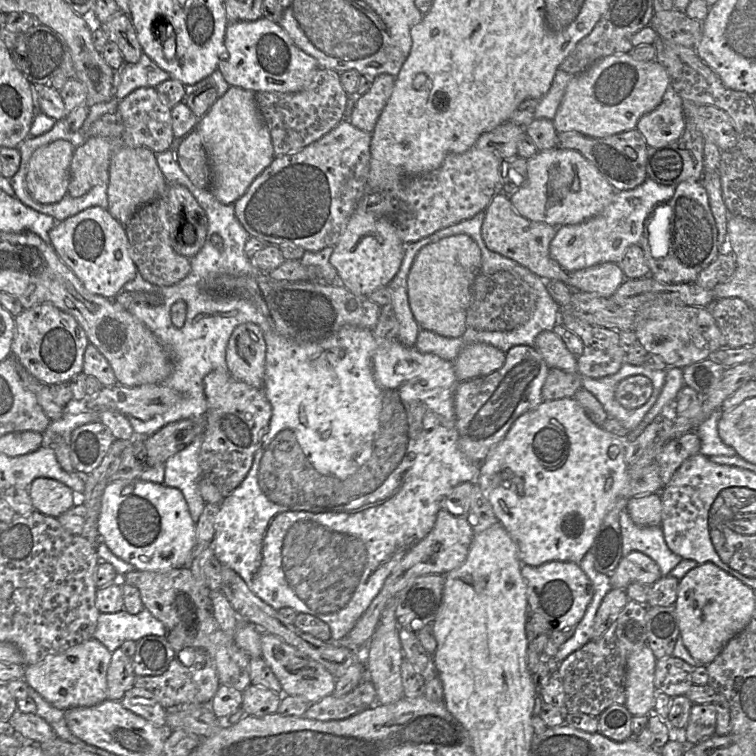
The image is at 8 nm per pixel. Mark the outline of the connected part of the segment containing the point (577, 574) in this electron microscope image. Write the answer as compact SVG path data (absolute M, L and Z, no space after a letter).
M550 561L536 567L522 564L521 575L527 586L528 610L542 619L547 632L575 629L594 593L591 580L579 564L562 561Z

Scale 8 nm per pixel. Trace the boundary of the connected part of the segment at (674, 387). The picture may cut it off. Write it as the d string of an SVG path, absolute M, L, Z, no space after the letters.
M667 367L665 369L665 381L662 386L660 395L655 404L645 415L640 424L629 431L626 435L626 444L634 441L643 430L658 416L662 409L669 405L676 397L678 390L683 386L683 372L679 367Z

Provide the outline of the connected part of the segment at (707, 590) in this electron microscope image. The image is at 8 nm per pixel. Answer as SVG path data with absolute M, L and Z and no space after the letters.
M713 563L699 564L687 572L679 581L674 607L680 636L692 657L704 665L711 663L721 653L725 645L747 627L753 615L754 605L754 590Z

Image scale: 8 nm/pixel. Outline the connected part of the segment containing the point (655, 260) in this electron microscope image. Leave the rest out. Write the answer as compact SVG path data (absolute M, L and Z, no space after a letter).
M682 181L676 185L674 195L667 203L671 207L667 254L664 257L654 257L650 254L646 236L640 243L650 269L649 275L659 282L668 284L695 282L698 274L720 252L718 230L707 190L701 181Z

